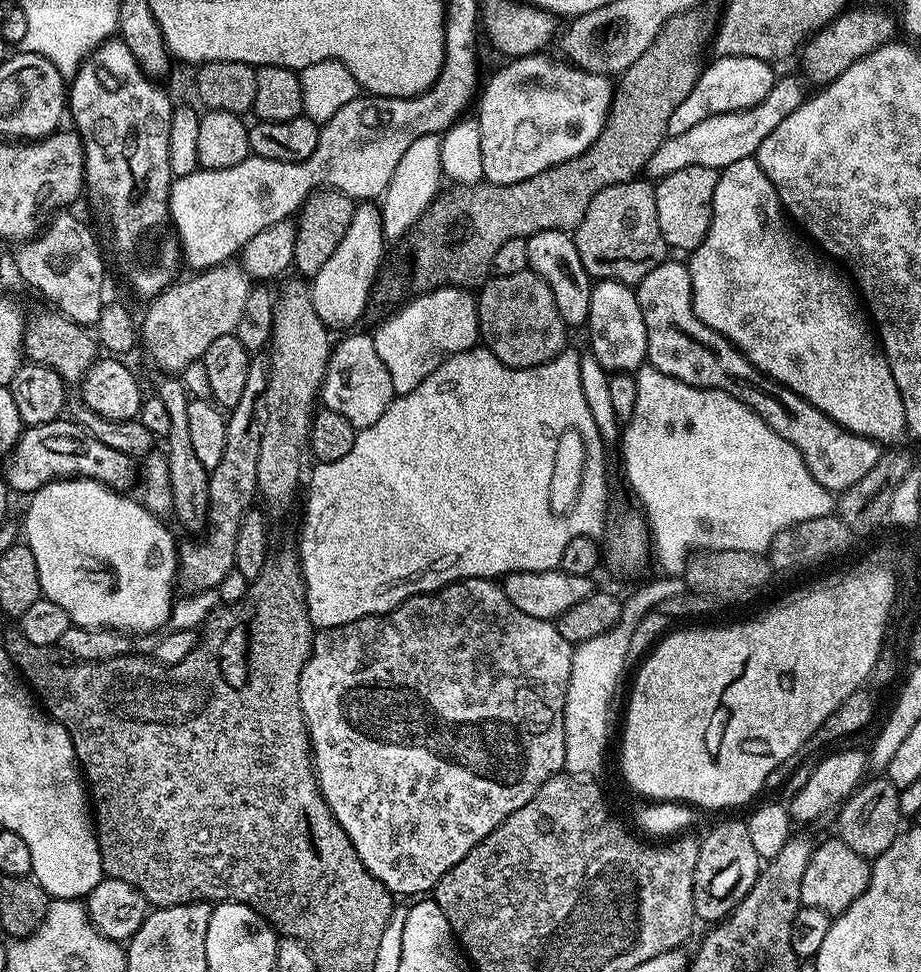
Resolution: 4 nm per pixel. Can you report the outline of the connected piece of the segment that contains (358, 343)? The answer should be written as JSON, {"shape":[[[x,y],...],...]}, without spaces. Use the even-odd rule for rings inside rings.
{"shape":[[[348,336],[341,344],[333,347],[328,358],[328,369],[324,382],[320,385],[319,399],[323,407],[334,410],[334,414],[342,414],[355,428],[368,428],[387,410],[394,399],[390,374],[378,358],[375,339],[368,336]]]}

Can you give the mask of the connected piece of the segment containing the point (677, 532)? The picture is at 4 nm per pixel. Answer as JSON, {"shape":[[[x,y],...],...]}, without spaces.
{"shape":[[[645,366],[635,373],[637,384],[637,398],[634,403],[633,416],[626,421],[622,428],[622,439],[619,441],[618,448],[624,455],[624,476],[628,479],[630,487],[636,491],[636,496],[640,499],[643,515],[646,517],[647,526],[650,529],[651,539],[654,541],[654,548],[660,551],[660,564],[672,576],[664,576],[661,580],[648,580],[641,586],[637,592],[632,592],[623,601],[624,609],[620,615],[620,621],[610,630],[606,630],[606,634],[598,634],[598,638],[590,638],[590,642],[582,642],[575,645],[572,654],[572,673],[570,674],[570,686],[566,694],[566,702],[564,703],[564,768],[571,775],[577,778],[588,778],[596,772],[604,764],[604,751],[608,748],[608,711],[612,708],[612,695],[616,692],[616,687],[620,684],[620,675],[626,672],[624,659],[627,656],[627,650],[630,647],[630,638],[634,634],[635,627],[638,626],[639,620],[646,617],[648,612],[659,609],[660,604],[666,598],[674,598],[678,594],[686,591],[684,586],[684,577],[681,575],[684,570],[684,562],[690,555],[690,550],[746,550],[747,552],[767,553],[772,547],[772,539],[775,538],[782,530],[786,530],[790,526],[794,526],[798,522],[806,522],[810,518],[818,518],[819,516],[827,516],[833,511],[834,496],[824,489],[824,487],[810,474],[810,470],[802,462],[802,458],[798,454],[798,450],[794,450],[794,446],[790,446],[790,442],[786,442],[782,438],[778,438],[778,434],[774,434],[774,430],[770,430],[770,426],[766,426],[766,422],[762,422],[758,418],[758,414],[754,414],[743,404],[740,404],[734,398],[730,398],[730,394],[726,394],[722,390],[710,390],[709,388],[695,388],[694,386],[686,386],[686,382],[678,382],[678,378],[668,378],[666,374],[662,374],[656,368]]]}

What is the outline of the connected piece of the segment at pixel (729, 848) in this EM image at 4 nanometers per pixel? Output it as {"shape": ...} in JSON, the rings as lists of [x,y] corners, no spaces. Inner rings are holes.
{"shape":[[[724,820],[717,828],[700,840],[698,866],[694,866],[692,887],[692,910],[697,921],[720,922],[740,903],[740,899],[752,889],[760,875],[762,859],[750,842],[750,830],[741,820]]]}

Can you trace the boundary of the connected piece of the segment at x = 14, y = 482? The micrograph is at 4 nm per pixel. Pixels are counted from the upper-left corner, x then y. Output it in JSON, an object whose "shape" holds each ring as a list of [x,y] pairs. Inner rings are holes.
{"shape":[[[68,418],[53,420],[51,424],[25,427],[7,460],[8,465],[5,466],[2,476],[13,493],[31,494],[44,484],[53,484],[55,480],[83,478],[96,480],[112,491],[124,494],[138,480],[137,465],[136,468],[132,465],[135,464],[133,457],[118,450],[110,450],[110,446],[98,442],[98,438],[94,438],[85,428],[73,424]]]}

